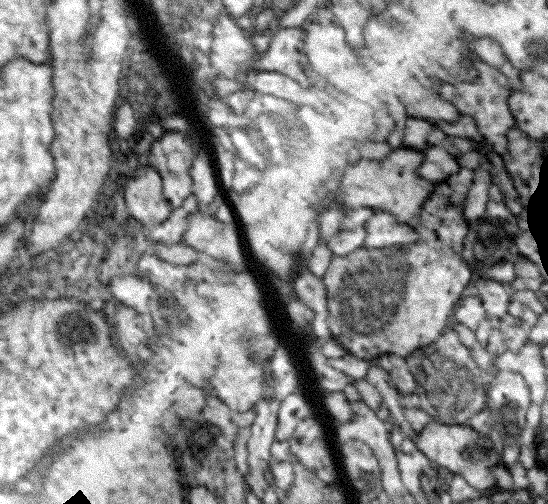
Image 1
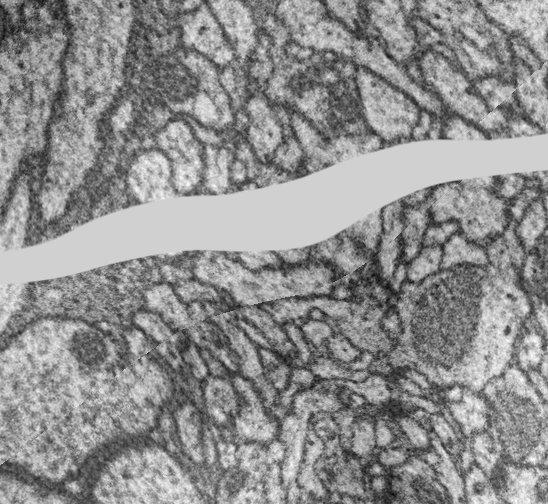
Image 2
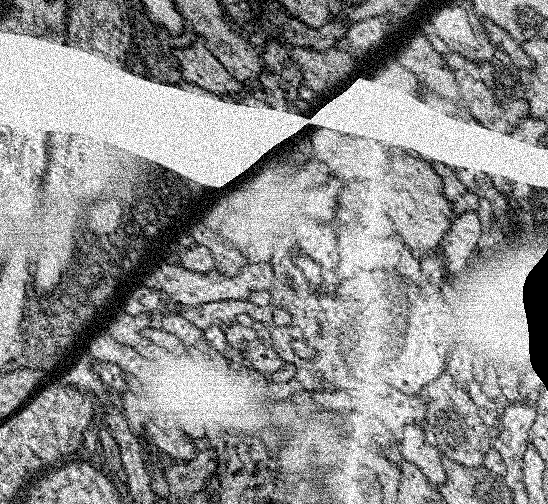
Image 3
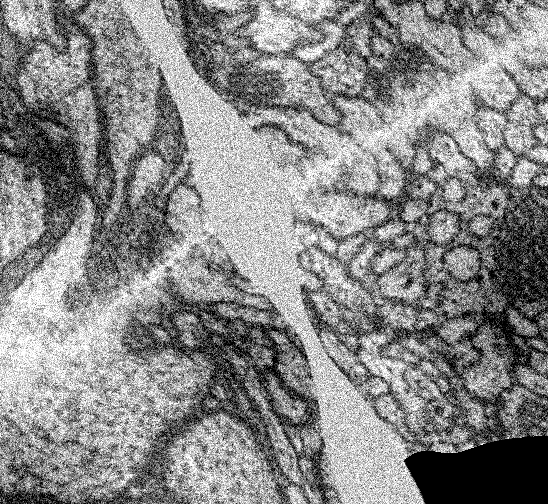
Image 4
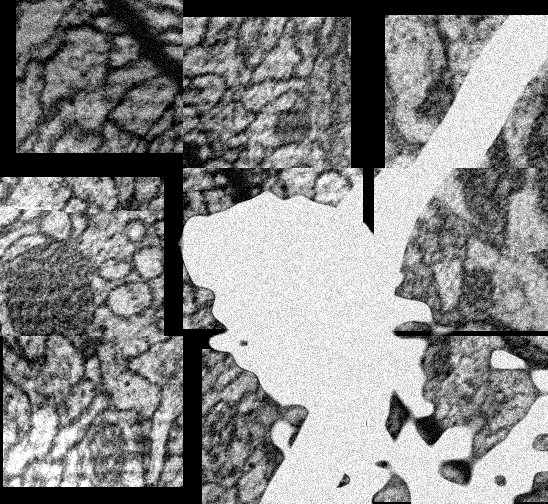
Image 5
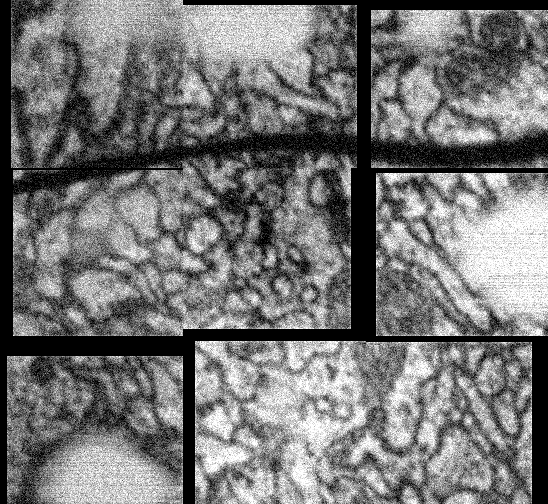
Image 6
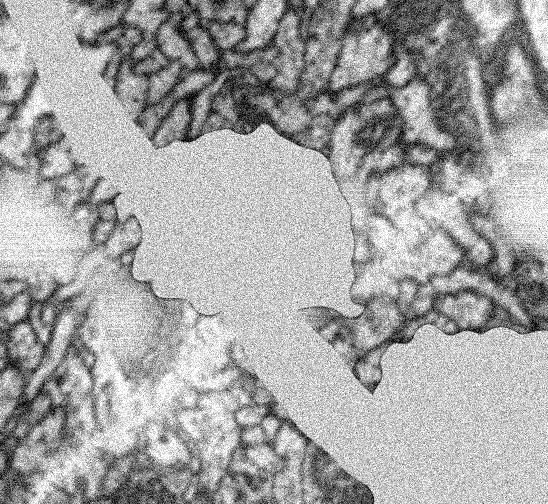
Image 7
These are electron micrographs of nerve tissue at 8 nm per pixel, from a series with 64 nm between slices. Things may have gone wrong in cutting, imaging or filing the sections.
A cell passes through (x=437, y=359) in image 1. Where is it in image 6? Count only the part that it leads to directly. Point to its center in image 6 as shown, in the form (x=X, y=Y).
(x=459, y=464)

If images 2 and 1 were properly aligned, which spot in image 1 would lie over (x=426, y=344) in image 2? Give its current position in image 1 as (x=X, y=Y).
(x=347, y=317)

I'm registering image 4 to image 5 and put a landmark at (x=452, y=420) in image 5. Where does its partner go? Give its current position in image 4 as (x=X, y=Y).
(x=132, y=409)

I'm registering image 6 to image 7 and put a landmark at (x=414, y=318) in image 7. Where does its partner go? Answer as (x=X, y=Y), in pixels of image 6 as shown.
(x=147, y=308)

